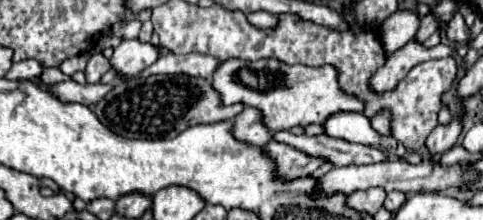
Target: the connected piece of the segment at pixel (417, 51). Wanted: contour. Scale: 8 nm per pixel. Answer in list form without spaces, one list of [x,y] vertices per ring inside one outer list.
[[[410,39],[404,47],[400,47],[398,51],[394,51],[388,61],[376,71],[376,75],[372,77],[372,89],[374,91],[388,91],[392,87],[396,87],[396,83],[400,83],[400,79],[404,79],[404,75],[418,63],[422,61],[430,61],[430,59],[442,59],[442,57],[450,57],[454,53],[458,53],[461,57],[466,55],[466,45],[460,45],[457,49],[438,43],[436,47],[424,47],[424,43]]]

